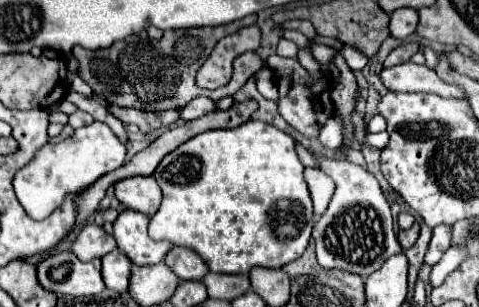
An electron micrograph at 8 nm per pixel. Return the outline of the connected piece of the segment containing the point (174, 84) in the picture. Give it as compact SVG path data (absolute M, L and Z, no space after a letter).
M248 16L244 20L236 20L232 24L224 26L214 26L214 28L188 28L188 30L168 30L160 40L140 40L138 36L128 36L126 40L120 40L112 44L110 48L102 50L86 50L76 46L74 56L84 64L84 74L82 80L92 88L94 96L100 100L106 100L106 104L114 106L128 106L128 108L138 108L138 110L150 110L150 112L160 112L168 108L182 108L186 106L192 98L196 96L208 96L214 102L218 102L224 96L236 94L244 82L256 74L256 70L262 68L262 60L256 52L246 52L240 54L234 60L234 76L224 88L216 90L202 90L196 88L196 72L212 52L214 44L244 28L254 24L256 16Z

